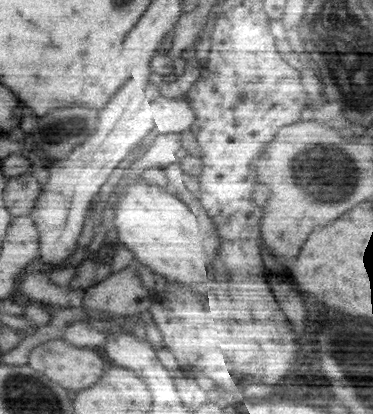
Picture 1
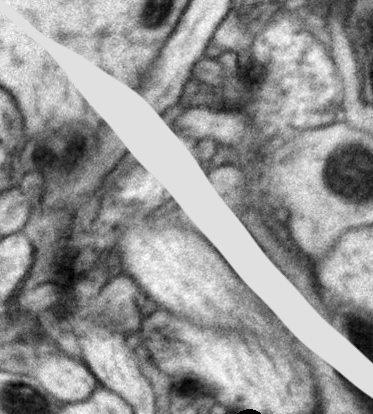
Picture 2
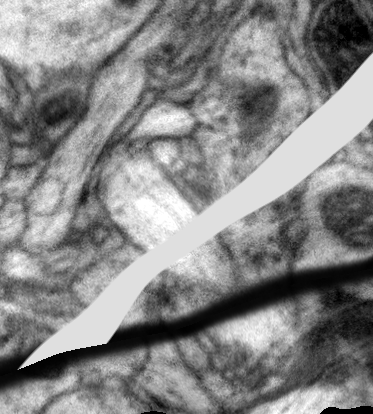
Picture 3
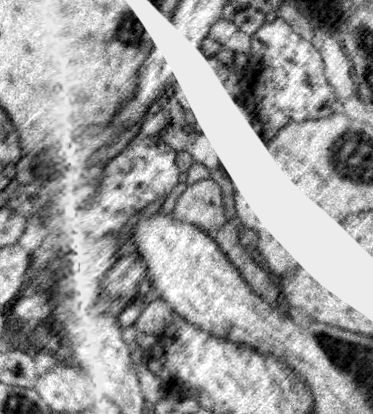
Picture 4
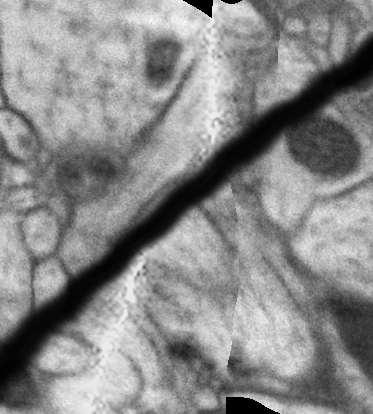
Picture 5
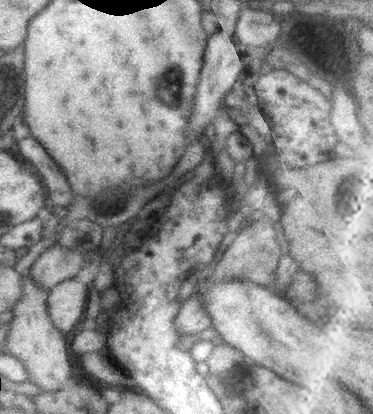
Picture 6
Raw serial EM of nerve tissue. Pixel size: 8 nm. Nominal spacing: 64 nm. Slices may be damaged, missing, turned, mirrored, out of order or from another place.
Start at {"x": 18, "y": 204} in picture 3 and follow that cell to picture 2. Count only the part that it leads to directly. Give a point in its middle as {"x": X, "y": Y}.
{"x": 16, "y": 255}

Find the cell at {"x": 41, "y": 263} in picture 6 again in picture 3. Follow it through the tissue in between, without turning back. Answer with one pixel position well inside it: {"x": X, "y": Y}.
{"x": 20, "y": 179}

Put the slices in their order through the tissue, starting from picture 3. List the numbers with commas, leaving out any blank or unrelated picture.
3, 1, 5, 2, 4, 6

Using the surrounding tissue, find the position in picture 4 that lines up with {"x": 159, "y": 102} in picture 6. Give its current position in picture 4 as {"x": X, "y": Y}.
{"x": 120, "y": 45}

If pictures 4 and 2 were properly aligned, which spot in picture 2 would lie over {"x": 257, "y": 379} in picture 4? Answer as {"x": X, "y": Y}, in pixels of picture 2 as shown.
{"x": 267, "y": 379}

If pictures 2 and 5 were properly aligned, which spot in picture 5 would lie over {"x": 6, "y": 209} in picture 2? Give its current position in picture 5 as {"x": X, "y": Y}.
{"x": 35, "y": 231}

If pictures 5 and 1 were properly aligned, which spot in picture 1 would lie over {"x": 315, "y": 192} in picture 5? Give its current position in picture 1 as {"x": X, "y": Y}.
{"x": 314, "y": 215}

